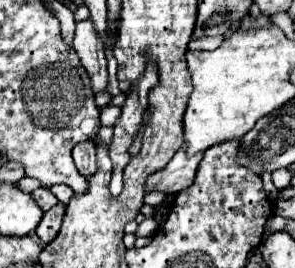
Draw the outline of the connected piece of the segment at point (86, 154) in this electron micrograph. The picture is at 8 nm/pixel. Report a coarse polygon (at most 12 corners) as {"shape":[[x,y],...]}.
{"shape":[[81,142],[73,148],[77,170],[95,172],[95,144]]}

